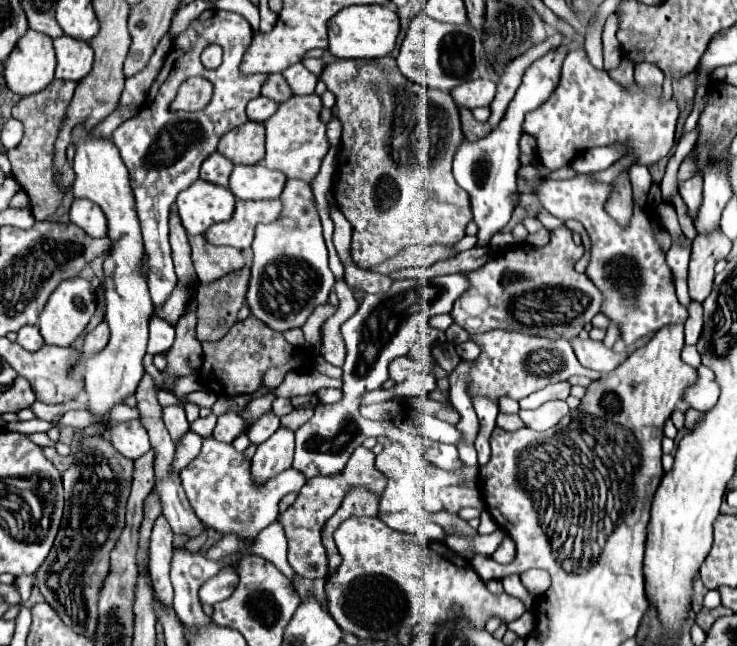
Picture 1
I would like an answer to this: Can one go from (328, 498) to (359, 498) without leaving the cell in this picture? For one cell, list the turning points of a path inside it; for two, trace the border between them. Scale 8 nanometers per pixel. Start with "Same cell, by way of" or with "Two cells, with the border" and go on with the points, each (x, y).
Two cells, with the border (327, 578), (328, 557), (322, 542), (322, 530), (325, 523), (328, 523), (329, 519), (339, 510), (348, 492), (357, 486)

